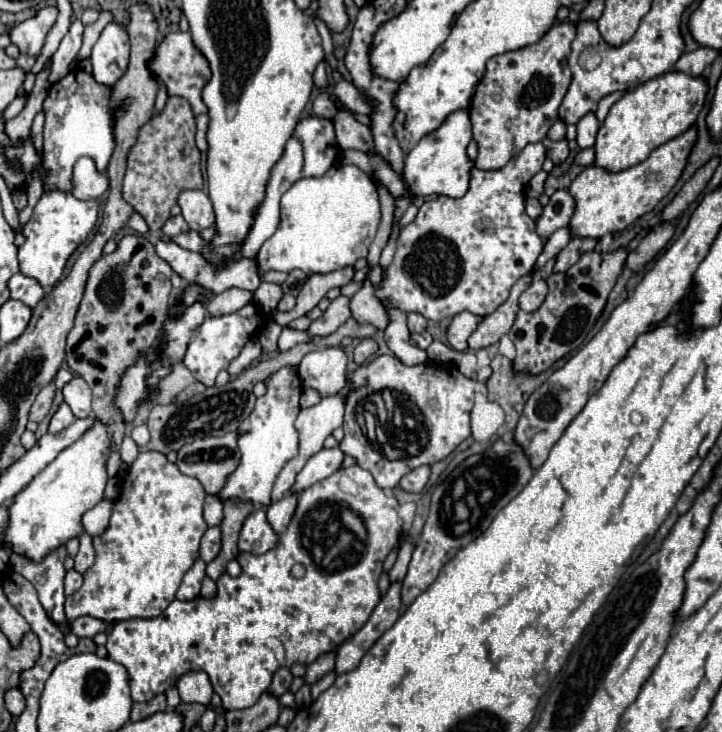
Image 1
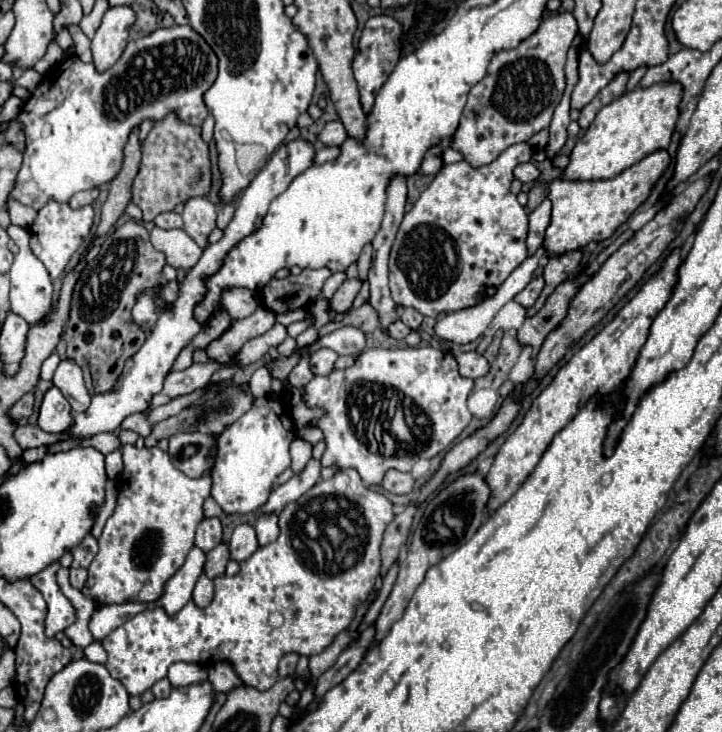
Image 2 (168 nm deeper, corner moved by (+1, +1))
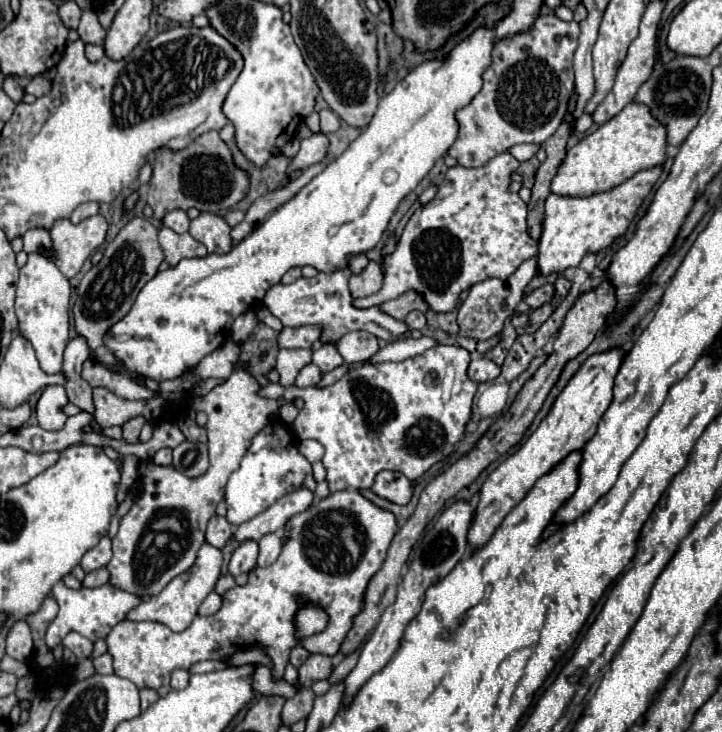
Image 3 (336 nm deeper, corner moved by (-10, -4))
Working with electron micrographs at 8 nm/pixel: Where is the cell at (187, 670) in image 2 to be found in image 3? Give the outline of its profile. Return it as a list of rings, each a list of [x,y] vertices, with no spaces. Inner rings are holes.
[[[176,669],[172,673],[170,685],[172,685],[172,689],[184,689],[188,685],[188,679],[190,679],[190,673],[186,669]]]

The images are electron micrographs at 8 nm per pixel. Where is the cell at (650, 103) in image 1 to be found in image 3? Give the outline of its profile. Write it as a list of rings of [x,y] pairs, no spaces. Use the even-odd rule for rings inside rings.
[[[640,103],[626,105],[616,117],[600,125],[596,131],[578,141],[566,151],[560,163],[550,191],[566,197],[588,197],[594,193],[610,191],[616,185],[630,179],[642,169],[662,165],[666,159],[666,129],[650,115],[650,109]]]

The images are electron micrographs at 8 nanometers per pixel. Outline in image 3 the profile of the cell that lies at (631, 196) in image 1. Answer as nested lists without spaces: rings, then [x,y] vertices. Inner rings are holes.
[[[662,167],[638,171],[634,177],[620,183],[618,187],[604,193],[590,195],[590,197],[562,197],[552,193],[546,199],[542,235],[538,241],[538,255],[536,255],[538,273],[550,275],[550,273],[562,273],[568,267],[576,267],[584,255],[598,253],[606,249],[616,237],[624,235],[640,203],[658,181],[660,173],[662,173]]]

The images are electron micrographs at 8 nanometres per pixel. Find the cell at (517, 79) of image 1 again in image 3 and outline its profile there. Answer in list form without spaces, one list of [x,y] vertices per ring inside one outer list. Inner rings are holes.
[[[540,15],[528,31],[516,33],[508,39],[500,39],[492,49],[492,63],[482,75],[484,85],[480,93],[472,99],[472,103],[468,103],[468,107],[462,107],[456,113],[458,137],[448,149],[448,155],[454,157],[462,167],[482,167],[492,157],[508,151],[508,147],[512,145],[544,143],[558,129],[574,91],[572,55],[578,47],[578,35],[580,27],[576,21],[566,23],[554,15]]]

